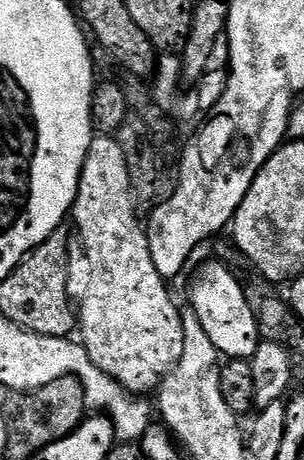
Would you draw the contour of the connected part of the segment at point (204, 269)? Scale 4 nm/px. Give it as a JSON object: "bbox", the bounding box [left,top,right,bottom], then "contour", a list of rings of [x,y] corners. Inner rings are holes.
{"bbox":[191,259,260,360],"contour":[[[217,259],[201,264],[191,279],[191,311],[205,328],[205,333],[213,341],[222,356],[232,360],[248,360],[260,343],[259,328],[249,303],[245,300],[243,285],[237,281],[228,266]]]}

